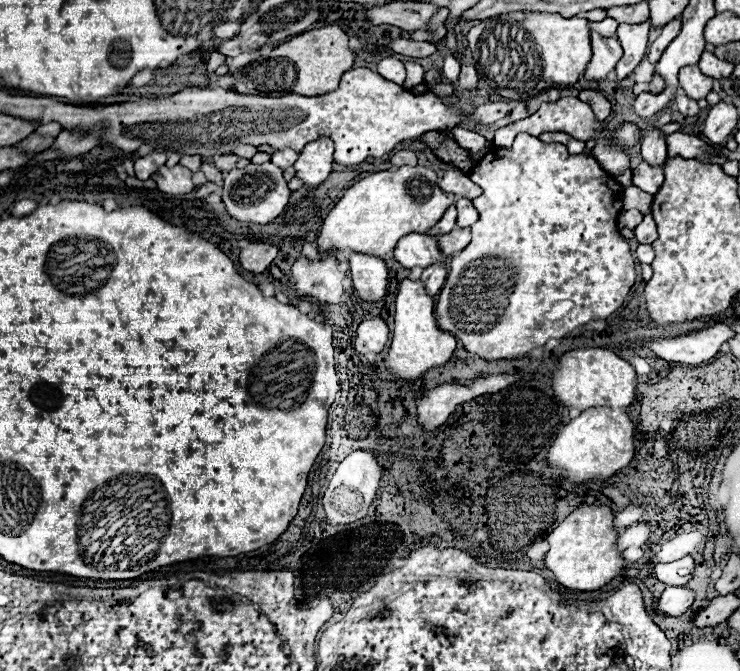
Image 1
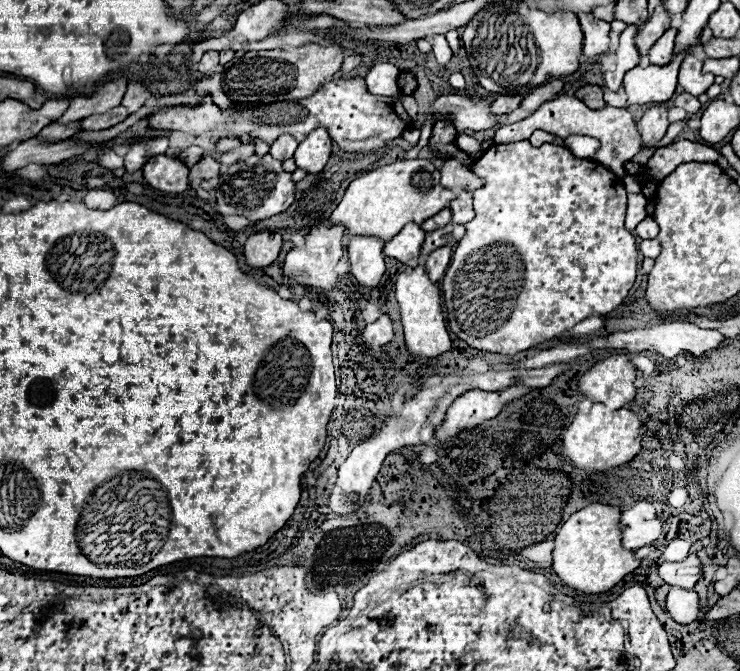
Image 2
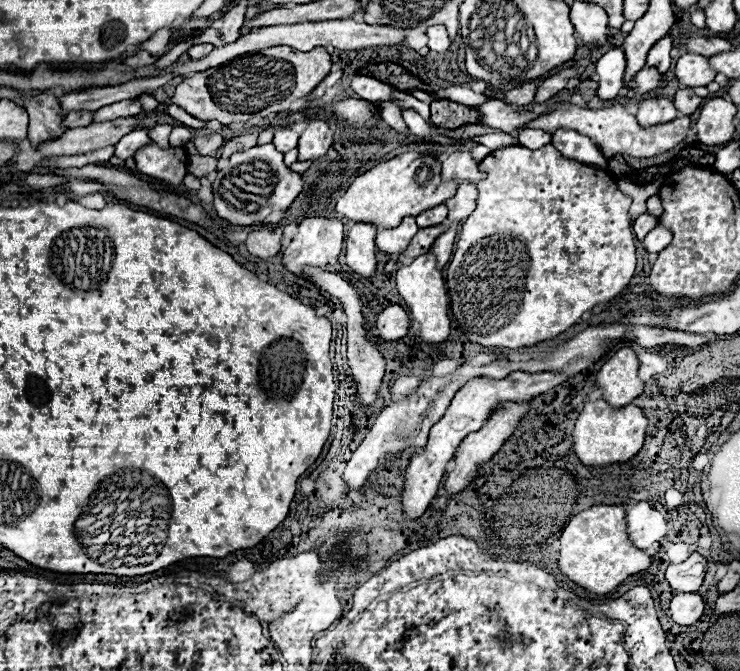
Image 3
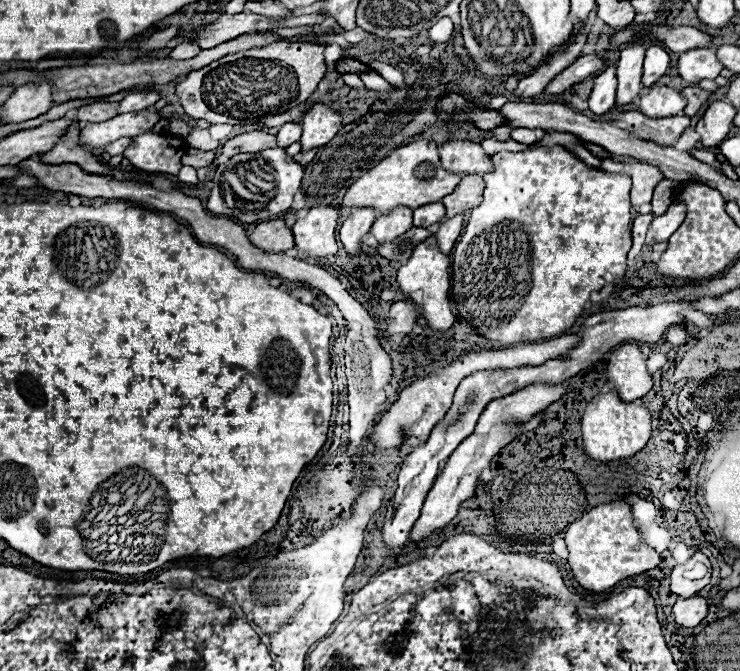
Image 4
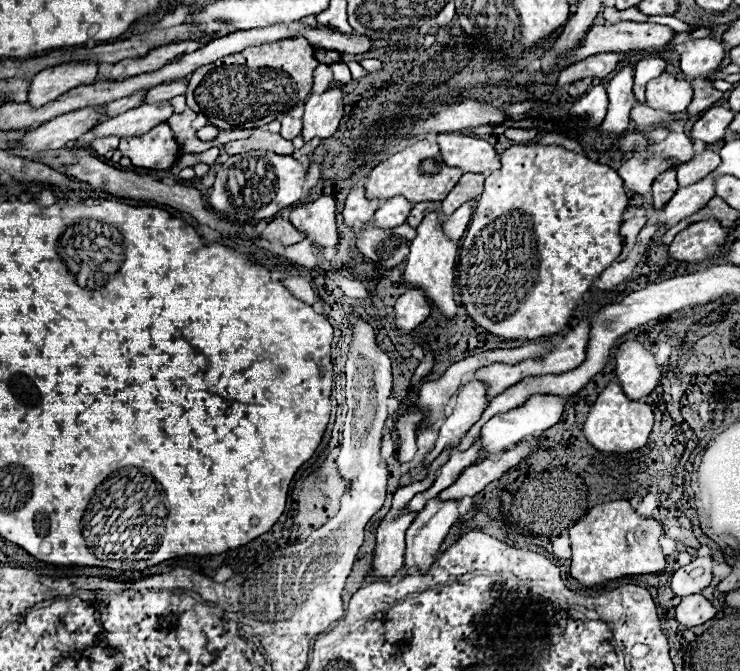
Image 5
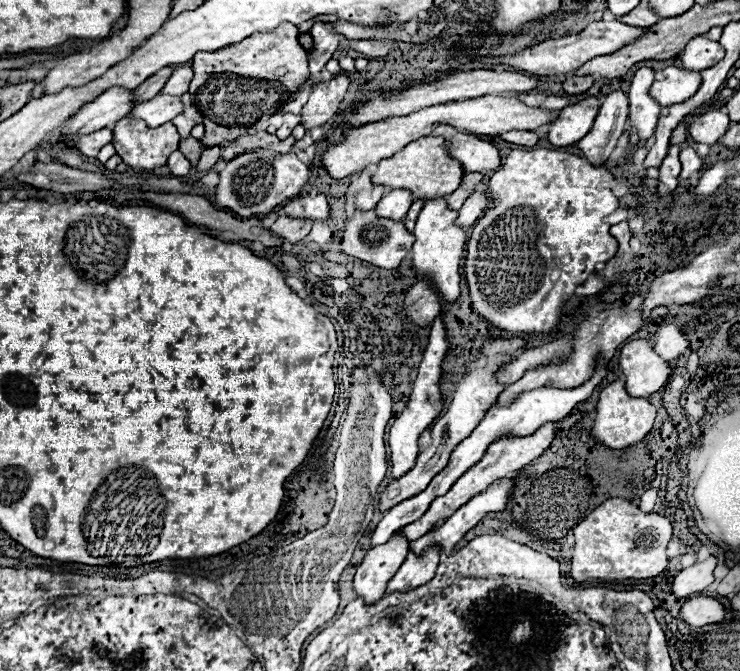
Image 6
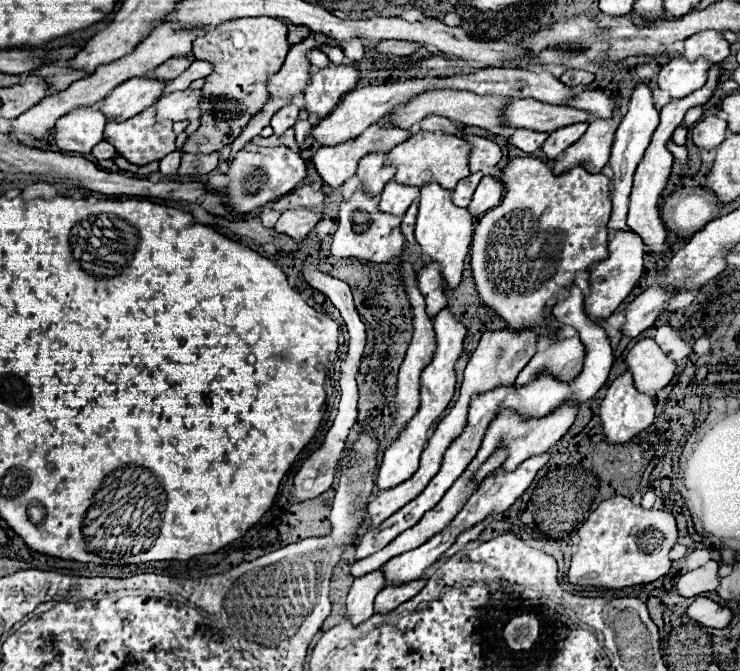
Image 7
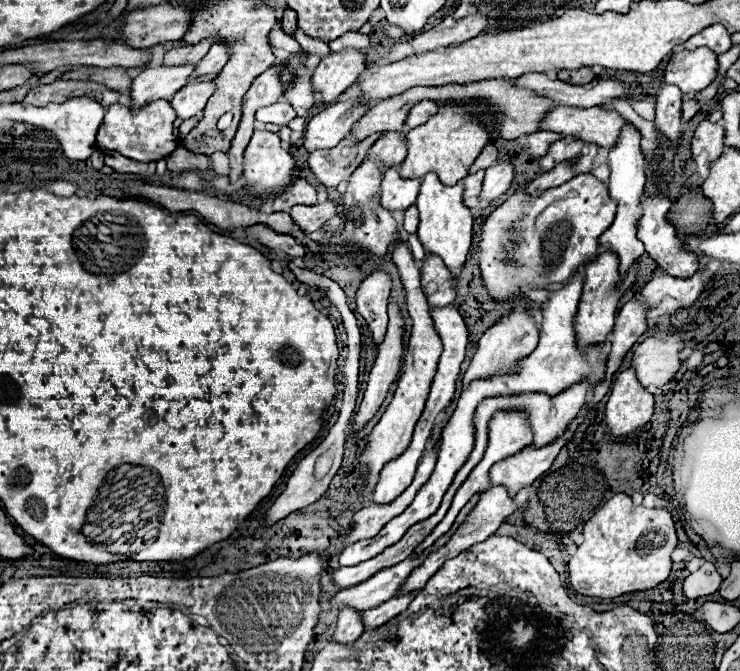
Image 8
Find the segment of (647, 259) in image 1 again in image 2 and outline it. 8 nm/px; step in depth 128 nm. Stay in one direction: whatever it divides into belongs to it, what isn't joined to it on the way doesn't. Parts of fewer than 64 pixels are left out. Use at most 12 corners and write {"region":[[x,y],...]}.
{"region":[[656,238],[642,240],[642,256],[656,258],[662,250]]}

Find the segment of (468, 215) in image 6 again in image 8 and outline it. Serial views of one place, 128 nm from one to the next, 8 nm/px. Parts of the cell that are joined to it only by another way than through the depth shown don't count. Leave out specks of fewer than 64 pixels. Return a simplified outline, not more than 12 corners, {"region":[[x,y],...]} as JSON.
{"region":[[510,162],[486,168],[478,214],[514,180]]}

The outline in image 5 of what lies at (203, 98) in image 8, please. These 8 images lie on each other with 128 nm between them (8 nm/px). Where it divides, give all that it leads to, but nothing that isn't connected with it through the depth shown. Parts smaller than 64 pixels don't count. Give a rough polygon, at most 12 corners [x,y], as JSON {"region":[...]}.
{"region":[[170,100],[142,104],[92,128],[96,136],[144,134],[174,114]]}

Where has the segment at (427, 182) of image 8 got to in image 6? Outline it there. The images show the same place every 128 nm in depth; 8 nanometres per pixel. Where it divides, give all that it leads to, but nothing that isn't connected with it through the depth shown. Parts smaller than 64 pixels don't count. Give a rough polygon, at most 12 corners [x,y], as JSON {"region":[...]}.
{"region":[[426,198],[414,268],[454,302],[468,234],[446,198]]}

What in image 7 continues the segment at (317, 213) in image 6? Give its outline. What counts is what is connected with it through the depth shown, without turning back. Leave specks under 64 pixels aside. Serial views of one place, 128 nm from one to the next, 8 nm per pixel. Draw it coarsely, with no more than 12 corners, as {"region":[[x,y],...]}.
{"region":[[304,184],[274,202],[274,210],[322,208],[324,194]]}

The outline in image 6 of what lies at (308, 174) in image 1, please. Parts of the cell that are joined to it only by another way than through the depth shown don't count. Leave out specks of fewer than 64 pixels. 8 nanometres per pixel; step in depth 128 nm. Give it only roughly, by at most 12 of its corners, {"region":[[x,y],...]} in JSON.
{"region":[[348,74],[320,82],[302,108],[310,130],[328,124],[350,88]]}

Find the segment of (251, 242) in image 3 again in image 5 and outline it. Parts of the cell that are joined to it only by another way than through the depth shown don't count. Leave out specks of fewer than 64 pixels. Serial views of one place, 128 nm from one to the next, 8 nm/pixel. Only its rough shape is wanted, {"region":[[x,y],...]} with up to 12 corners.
{"region":[[284,218],[272,220],[260,234],[264,240],[278,240],[284,246],[304,240]]}

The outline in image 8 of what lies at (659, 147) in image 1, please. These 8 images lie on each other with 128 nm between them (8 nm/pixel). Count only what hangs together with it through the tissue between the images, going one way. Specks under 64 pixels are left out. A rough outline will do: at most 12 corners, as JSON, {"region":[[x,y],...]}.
{"region":[[710,48],[674,52],[664,78],[686,92],[718,76]]}

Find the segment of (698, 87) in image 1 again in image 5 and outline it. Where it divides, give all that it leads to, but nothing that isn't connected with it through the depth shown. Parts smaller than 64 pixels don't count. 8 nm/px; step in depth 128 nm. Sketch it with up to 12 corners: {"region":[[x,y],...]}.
{"region":[[714,38],[688,40],[680,68],[688,78],[718,70],[724,46]]}

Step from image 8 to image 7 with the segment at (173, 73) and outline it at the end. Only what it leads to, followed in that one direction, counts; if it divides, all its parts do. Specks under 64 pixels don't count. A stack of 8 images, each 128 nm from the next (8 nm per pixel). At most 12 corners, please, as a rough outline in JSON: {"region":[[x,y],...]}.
{"region":[[126,80],[100,106],[108,120],[128,120],[156,104],[168,82]]}

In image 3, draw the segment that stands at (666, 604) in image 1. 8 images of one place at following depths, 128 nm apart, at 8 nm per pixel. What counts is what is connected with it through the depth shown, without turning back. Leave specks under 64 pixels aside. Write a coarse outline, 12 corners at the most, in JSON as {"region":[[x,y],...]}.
{"region":[[676,594],[670,618],[680,626],[696,624],[704,614],[700,594]]}

